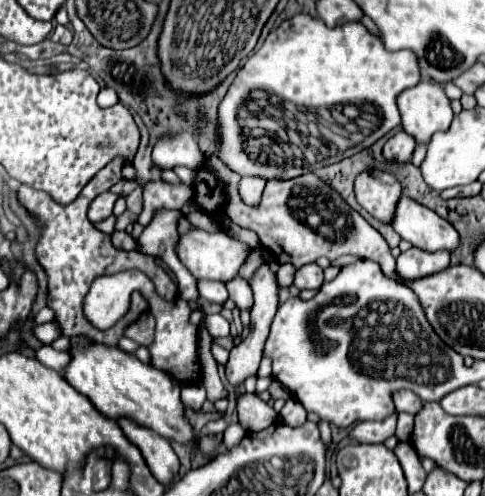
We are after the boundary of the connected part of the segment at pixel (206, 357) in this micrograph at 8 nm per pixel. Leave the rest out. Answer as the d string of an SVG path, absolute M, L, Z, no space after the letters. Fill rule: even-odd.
M201 323L201 329L199 329L199 357L201 357L201 365L203 365L203 385L207 389L207 399L213 403L217 399L225 399L227 393L223 389L221 377L217 373L217 363L215 363L209 347L211 347L211 337Z

